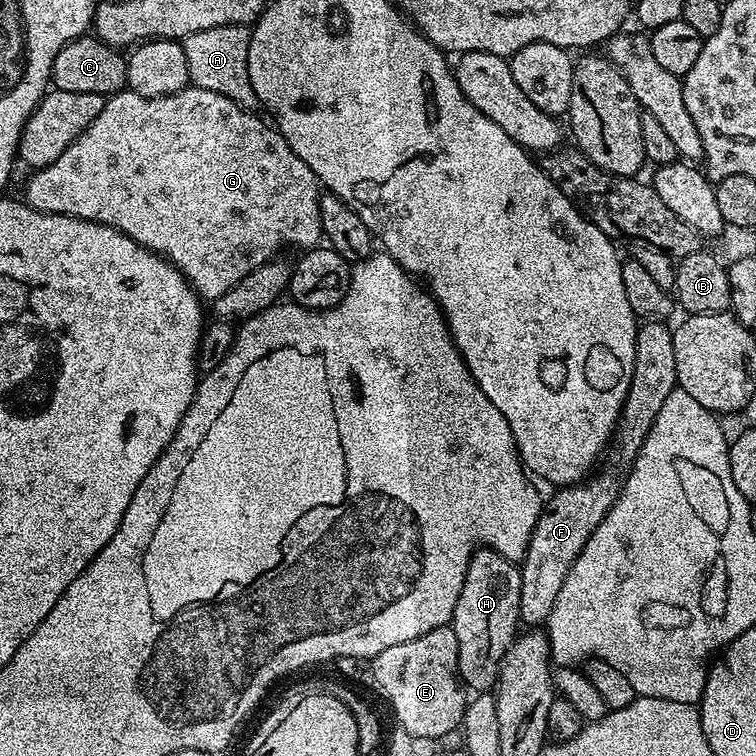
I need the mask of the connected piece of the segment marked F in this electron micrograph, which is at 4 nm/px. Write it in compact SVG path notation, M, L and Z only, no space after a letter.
M612 472L589 475L578 484L559 489L557 496L547 497L541 507L540 516L532 531L528 549L519 565L521 574L521 621L528 626L540 626L554 610L555 599L562 589L566 574L570 573L575 559L582 554L583 547L594 530L607 516L607 512L620 497L621 477Z

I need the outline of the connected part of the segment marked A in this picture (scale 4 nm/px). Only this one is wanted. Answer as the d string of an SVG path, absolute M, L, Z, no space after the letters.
M242 24L214 26L214 30L198 30L198 34L187 36L182 43L189 81L202 90L214 90L214 94L230 98L230 102L234 102L240 108L255 109L258 101L248 69L251 37L251 31Z

